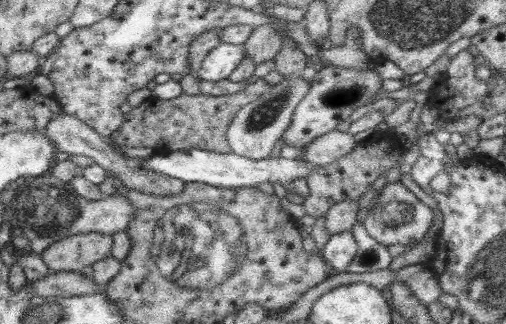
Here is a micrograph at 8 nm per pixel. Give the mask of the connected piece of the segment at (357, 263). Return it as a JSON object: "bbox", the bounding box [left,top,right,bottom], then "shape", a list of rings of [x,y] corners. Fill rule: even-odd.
{"bbox":[348,222,392,272],"shape":[[[357,222],[351,231],[357,241],[358,249],[348,271],[375,272],[375,270],[388,268],[392,258],[387,247],[371,238],[362,223]]]}

